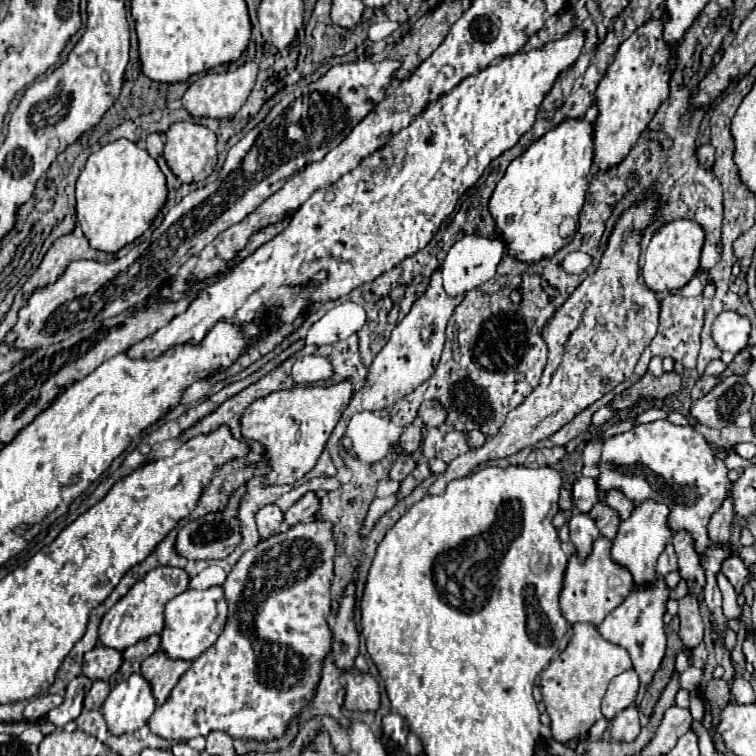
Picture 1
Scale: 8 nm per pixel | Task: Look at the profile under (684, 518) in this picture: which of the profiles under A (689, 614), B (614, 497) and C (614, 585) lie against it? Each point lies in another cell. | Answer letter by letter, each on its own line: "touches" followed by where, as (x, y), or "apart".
A: apart
B: touches (623, 496)
C: apart

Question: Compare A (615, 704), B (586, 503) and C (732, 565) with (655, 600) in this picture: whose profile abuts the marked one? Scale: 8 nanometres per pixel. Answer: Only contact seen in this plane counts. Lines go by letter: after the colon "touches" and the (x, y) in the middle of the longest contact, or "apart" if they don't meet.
A: touches (637, 674)
B: apart
C: apart

